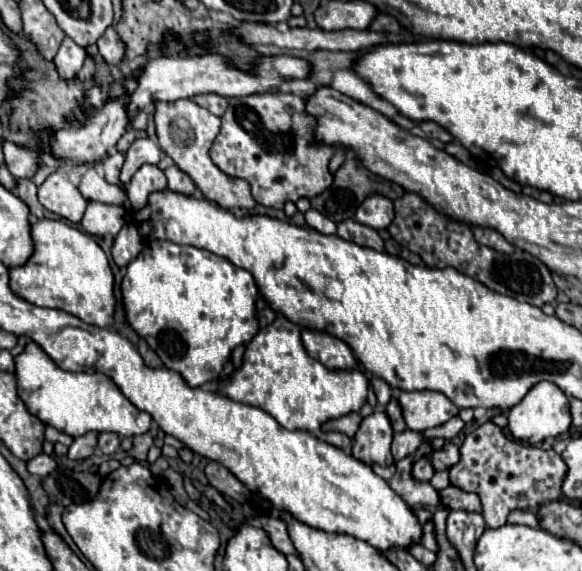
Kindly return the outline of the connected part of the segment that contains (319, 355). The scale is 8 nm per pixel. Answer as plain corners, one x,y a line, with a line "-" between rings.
303,329
301,337
303,337
303,345
307,353
313,359
321,361
327,369
331,371
357,369
357,359
353,351
341,339
321,333
321,331
311,331
311,329

